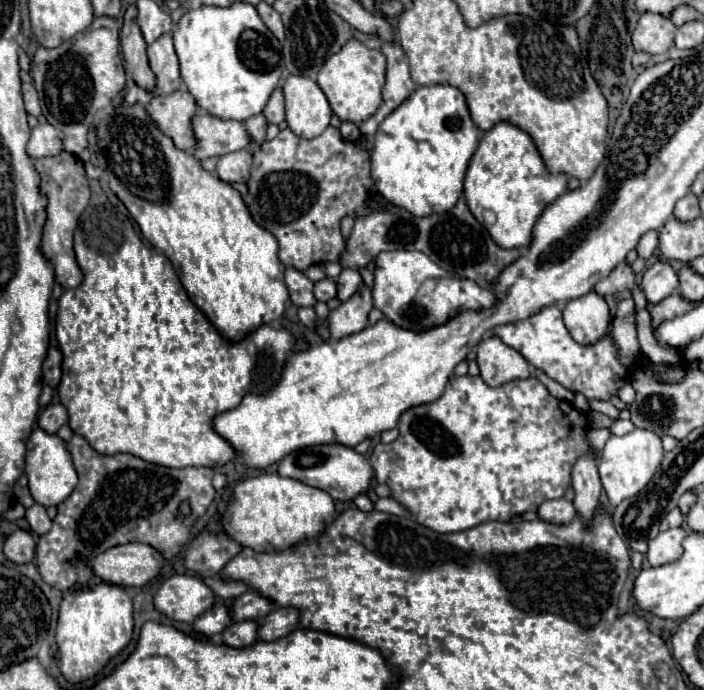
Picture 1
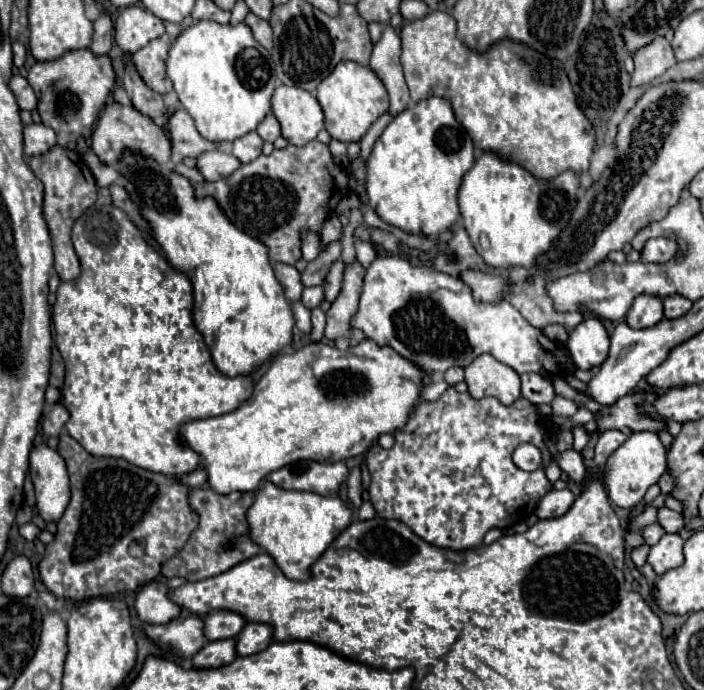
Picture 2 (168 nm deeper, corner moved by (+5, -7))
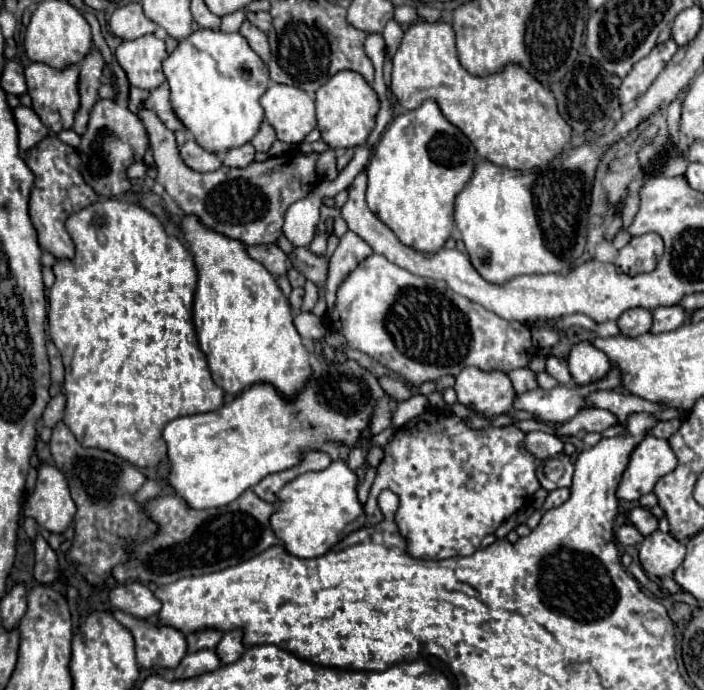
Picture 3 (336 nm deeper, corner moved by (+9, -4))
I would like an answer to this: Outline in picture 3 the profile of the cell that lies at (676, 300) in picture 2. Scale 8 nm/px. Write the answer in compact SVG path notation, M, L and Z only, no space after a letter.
M672 305L672 307L660 307L652 311L654 323L650 333L664 333L668 329L678 329L680 325L684 325L686 321L686 311L680 305Z

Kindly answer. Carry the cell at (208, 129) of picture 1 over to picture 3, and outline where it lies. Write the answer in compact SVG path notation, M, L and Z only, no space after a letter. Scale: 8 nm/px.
M156 87L156 89L150 91L150 95L142 101L142 105L144 105L146 109L154 111L154 113L160 117L160 121L162 121L168 129L176 131L176 129L182 127L182 123L180 123L178 117L174 115L168 97L170 97L170 91L168 91L166 87Z

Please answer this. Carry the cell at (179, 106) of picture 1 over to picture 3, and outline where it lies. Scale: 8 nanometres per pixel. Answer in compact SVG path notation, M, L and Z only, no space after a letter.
M98 99L88 121L88 129L82 135L78 145L78 153L82 159L80 173L84 181L94 189L96 195L114 197L130 191L130 179L126 177L126 169L142 161L142 155L148 145L148 135L142 121L126 107L114 99Z

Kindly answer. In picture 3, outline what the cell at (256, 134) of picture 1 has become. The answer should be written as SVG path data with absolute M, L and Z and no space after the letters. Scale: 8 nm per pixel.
M250 143L242 145L242 147L236 147L236 149L230 149L226 155L224 155L224 165L226 167L246 167L254 161L254 149Z

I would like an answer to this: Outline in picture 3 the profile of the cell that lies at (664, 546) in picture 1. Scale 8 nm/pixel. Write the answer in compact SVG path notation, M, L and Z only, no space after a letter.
M654 531L640 545L640 563L648 575L672 577L682 565L686 545L670 537L668 533Z

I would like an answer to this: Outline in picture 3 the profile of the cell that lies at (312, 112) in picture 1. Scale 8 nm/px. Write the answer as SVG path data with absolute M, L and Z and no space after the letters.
M274 83L260 97L260 105L266 121L284 143L298 145L316 127L314 101L302 89Z

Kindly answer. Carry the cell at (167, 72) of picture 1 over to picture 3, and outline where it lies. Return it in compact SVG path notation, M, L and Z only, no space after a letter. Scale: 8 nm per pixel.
M144 35L132 41L122 41L116 49L116 59L126 71L130 85L152 91L164 83L162 61L168 57L166 45L156 35Z

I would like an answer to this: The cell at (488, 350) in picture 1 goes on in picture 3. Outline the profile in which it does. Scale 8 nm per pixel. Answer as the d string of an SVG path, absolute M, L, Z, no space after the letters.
M462 369L456 377L454 391L458 403L470 407L482 417L496 417L512 407L516 391L506 373L484 373L480 369Z

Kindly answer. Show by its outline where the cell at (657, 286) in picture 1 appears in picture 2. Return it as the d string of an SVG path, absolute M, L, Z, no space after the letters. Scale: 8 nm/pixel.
M640 294L630 306L626 322L632 328L648 328L648 326L658 324L662 318L664 318L662 298L652 296L652 294Z

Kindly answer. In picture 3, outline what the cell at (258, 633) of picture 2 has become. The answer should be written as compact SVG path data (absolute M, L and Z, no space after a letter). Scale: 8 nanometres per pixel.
M228 631L222 635L218 647L216 647L216 655L220 657L222 665L230 665L234 661L240 659L240 655L244 653L244 645L242 645L242 631Z

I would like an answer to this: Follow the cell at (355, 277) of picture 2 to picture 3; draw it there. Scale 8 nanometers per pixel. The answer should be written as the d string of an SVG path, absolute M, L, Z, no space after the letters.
M346 231L346 235L338 241L336 251L328 259L328 277L324 287L328 307L332 307L336 301L336 289L340 287L340 281L344 281L344 277L368 255L372 255L372 247L354 231Z

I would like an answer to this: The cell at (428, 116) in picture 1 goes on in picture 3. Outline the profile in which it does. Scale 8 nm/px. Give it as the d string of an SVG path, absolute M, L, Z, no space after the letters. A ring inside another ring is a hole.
M424 101L418 109L408 111L404 115L398 115L388 129L382 133L380 143L366 167L368 177L368 191L366 191L366 203L368 209L386 223L394 235L408 245L414 251L420 251L424 255L438 253L446 239L452 233L454 227L454 199L464 189L464 185L470 181L474 167L476 167L476 149L466 139L464 133L460 133L442 113L436 101ZM444 151L452 153L448 159ZM372 165L372 167L370 167Z

